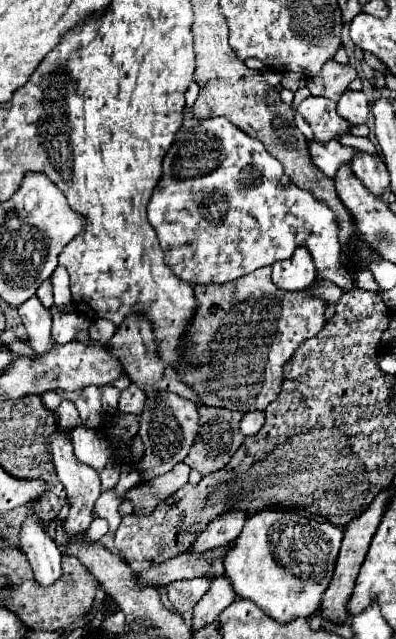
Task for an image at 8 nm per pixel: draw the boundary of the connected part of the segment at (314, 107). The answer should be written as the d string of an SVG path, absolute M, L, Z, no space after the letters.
M307 97L297 111L305 117L305 121L311 125L315 139L325 143L331 139L337 139L337 135L349 133L349 123L341 119L335 111L335 103L323 97Z

